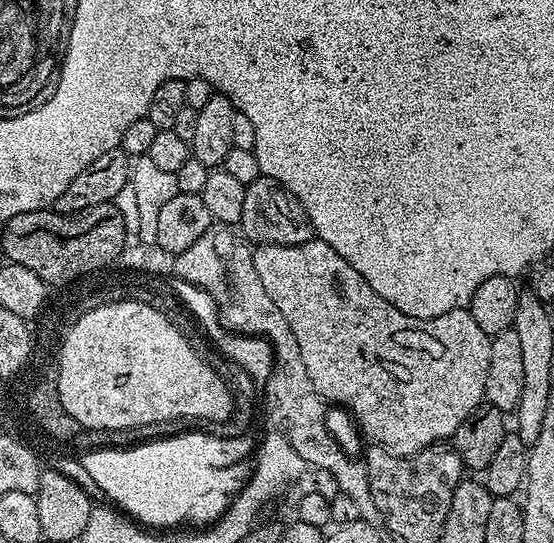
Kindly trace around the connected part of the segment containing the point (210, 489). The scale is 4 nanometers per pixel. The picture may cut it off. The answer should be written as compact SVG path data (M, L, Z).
M186 437L149 441L134 449L101 449L81 454L80 460L91 483L107 493L123 514L146 527L212 525L254 473L254 461L250 457L240 459L240 463L210 465L207 456L198 453L198 441Z

